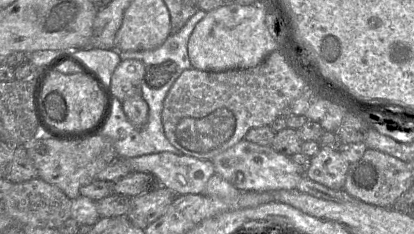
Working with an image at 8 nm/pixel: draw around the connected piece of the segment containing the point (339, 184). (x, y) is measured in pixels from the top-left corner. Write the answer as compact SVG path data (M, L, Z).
M321 148L311 157L311 165L305 176L333 190L342 190L349 169L348 163L339 151Z

